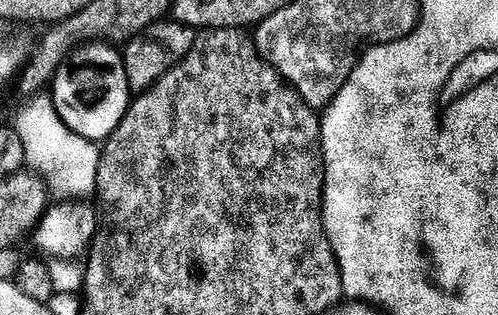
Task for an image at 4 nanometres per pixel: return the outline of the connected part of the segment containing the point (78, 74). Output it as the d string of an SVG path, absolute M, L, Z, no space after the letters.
M100 42L100 64L92 62L92 46L79 47L69 57L68 63L58 69L52 81L53 88L52 107L58 112L63 123L78 136L95 142L105 142L110 139L113 132L120 126L121 120L130 108L132 101L132 93L128 86L128 74L124 70L124 62L122 61L122 52L119 49L114 49L114 46L107 46L102 42Z

